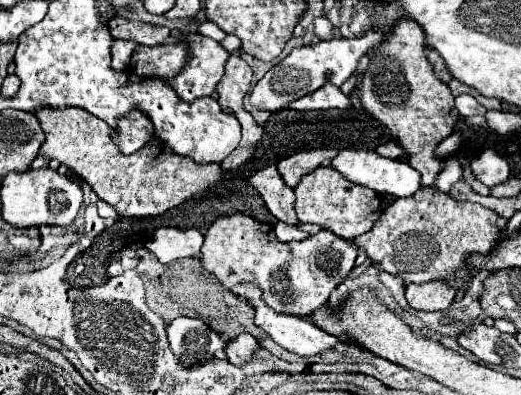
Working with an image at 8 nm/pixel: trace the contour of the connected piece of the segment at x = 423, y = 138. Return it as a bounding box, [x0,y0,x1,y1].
[356,19,458,185]

